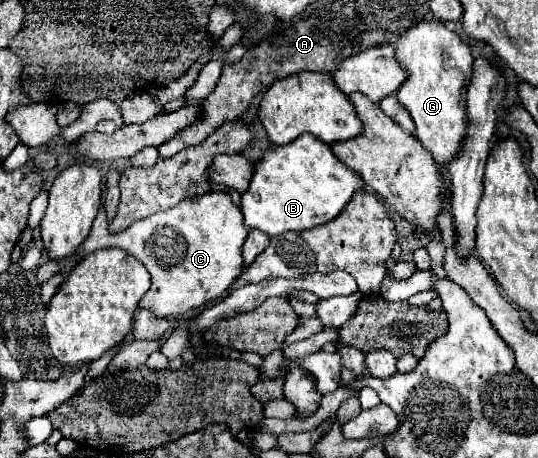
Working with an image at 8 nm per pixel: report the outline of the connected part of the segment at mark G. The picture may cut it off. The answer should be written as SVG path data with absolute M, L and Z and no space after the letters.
M416 19L396 41L396 61L406 71L406 85L396 93L398 101L416 123L416 137L434 155L436 163L446 165L460 149L466 127L466 87L472 75L472 49L442 21Z

